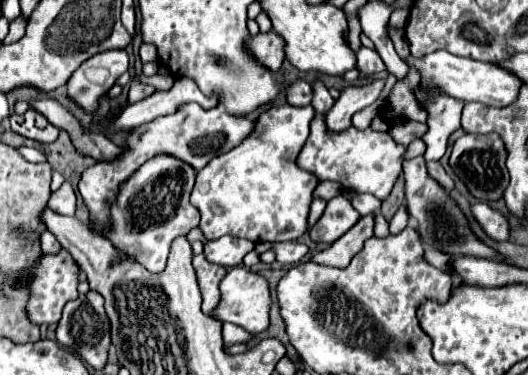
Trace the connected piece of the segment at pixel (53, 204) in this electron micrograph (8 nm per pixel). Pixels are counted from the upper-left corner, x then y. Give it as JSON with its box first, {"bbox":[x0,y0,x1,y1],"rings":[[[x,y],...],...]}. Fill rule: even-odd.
{"bbox":[49,183,75,215],"rings":[[[63,183],[57,191],[51,193],[49,209],[59,215],[73,215],[75,213],[75,193],[69,183]]]}

